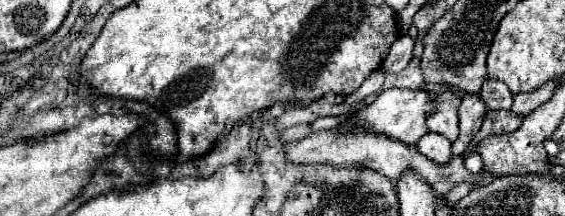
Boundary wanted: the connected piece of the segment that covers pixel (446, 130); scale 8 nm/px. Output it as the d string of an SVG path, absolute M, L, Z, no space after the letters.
M452 93L436 95L436 111L428 117L428 129L444 135L450 143L458 137L458 105L460 97Z

